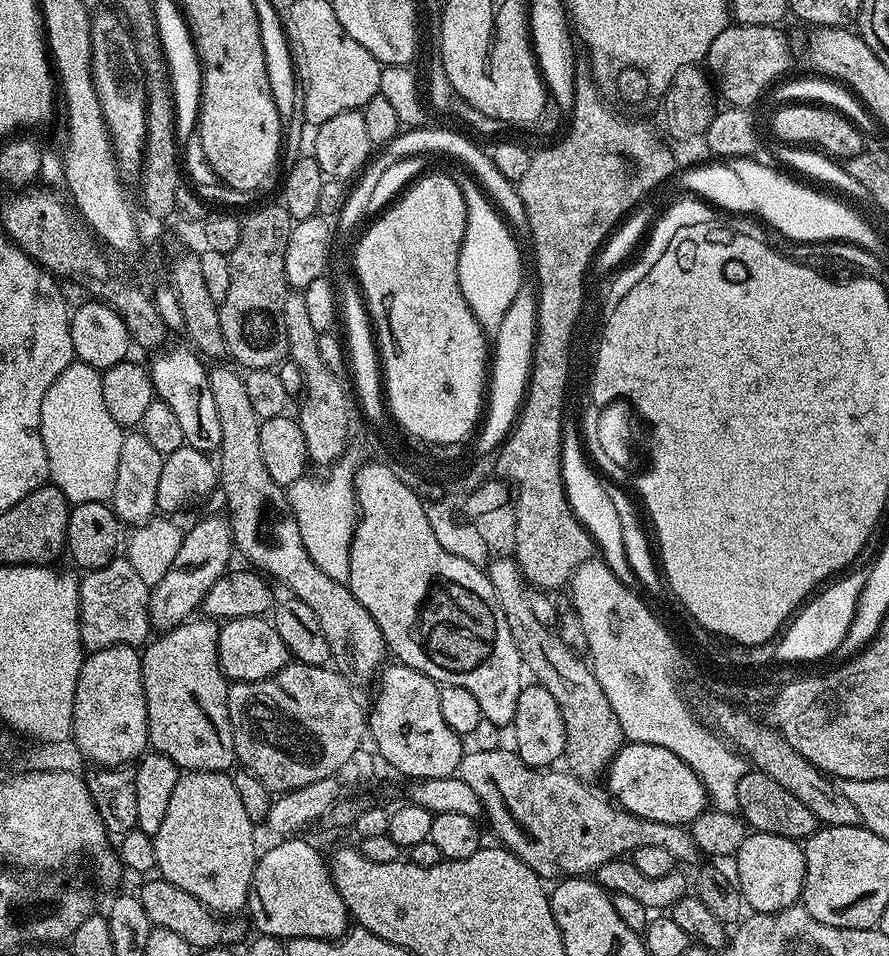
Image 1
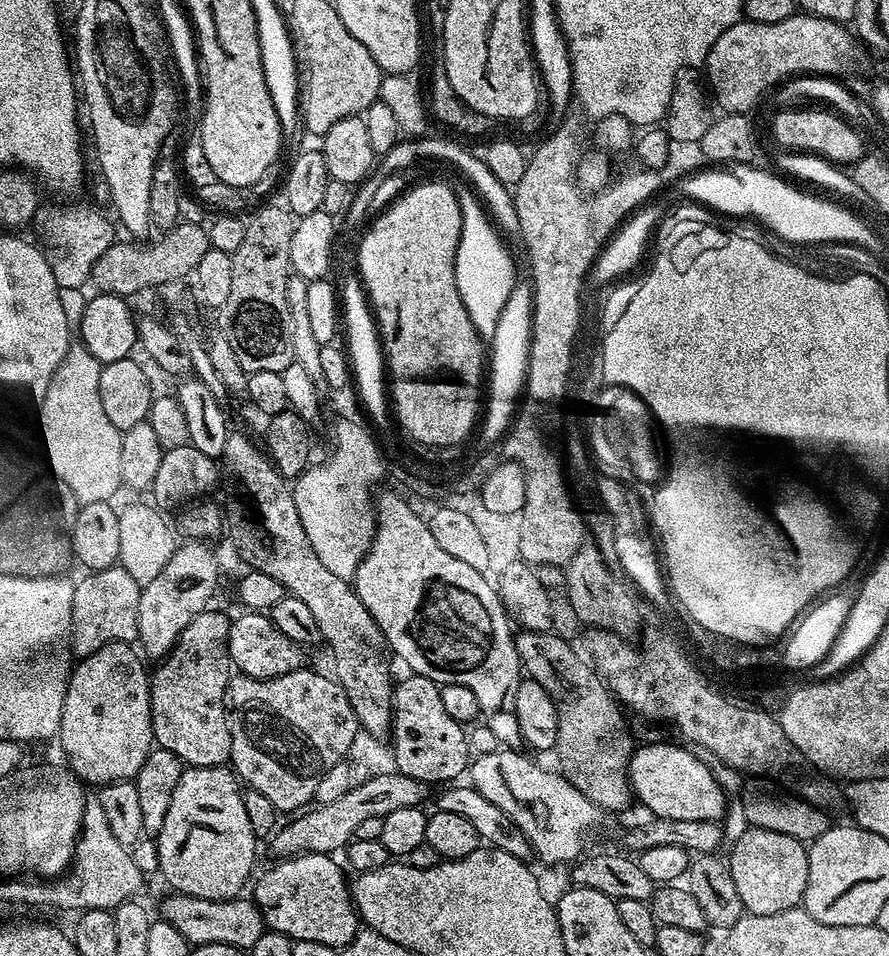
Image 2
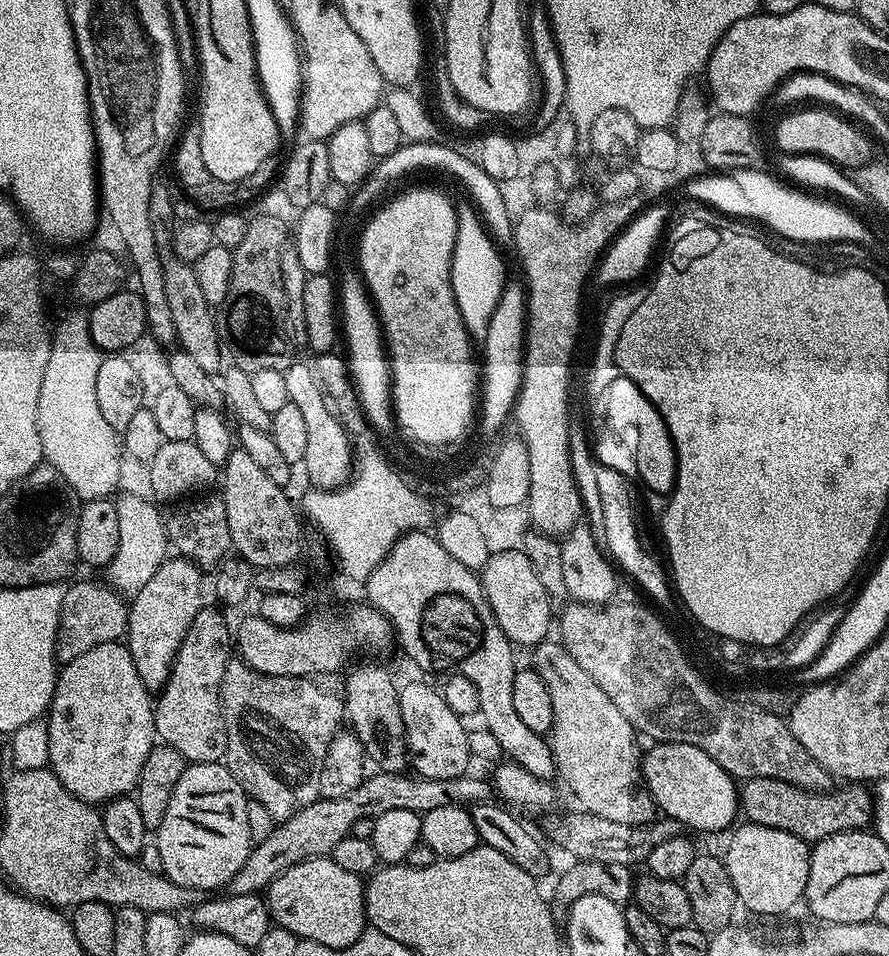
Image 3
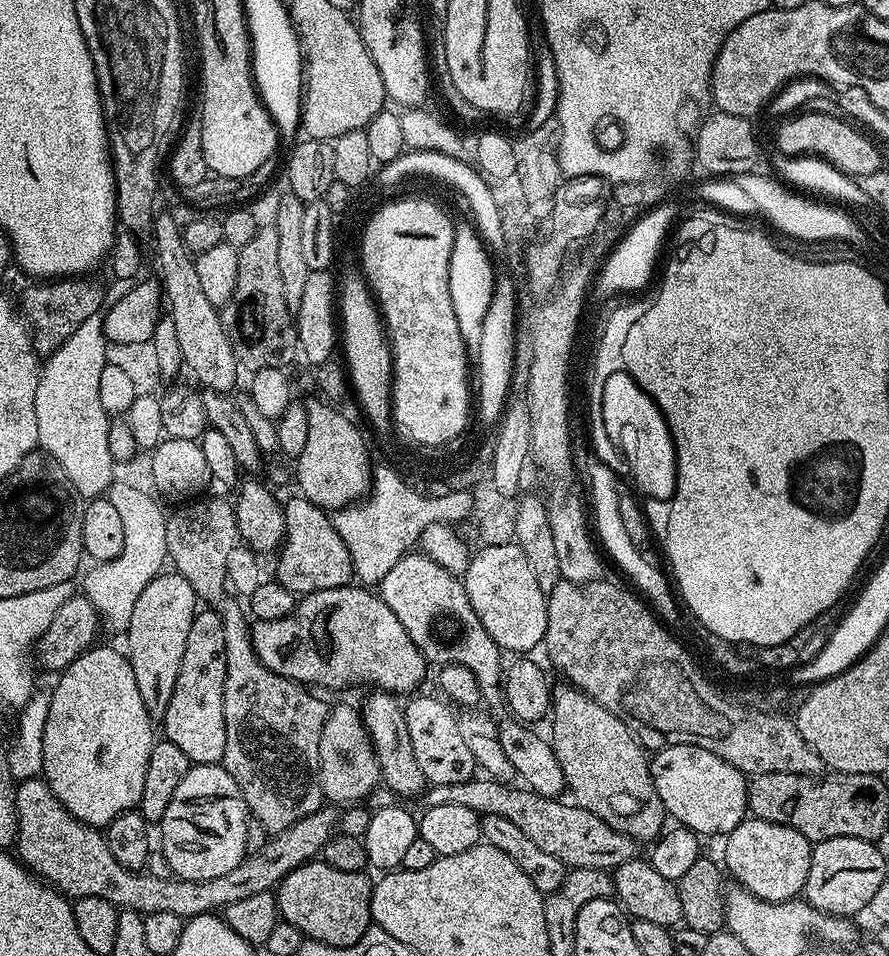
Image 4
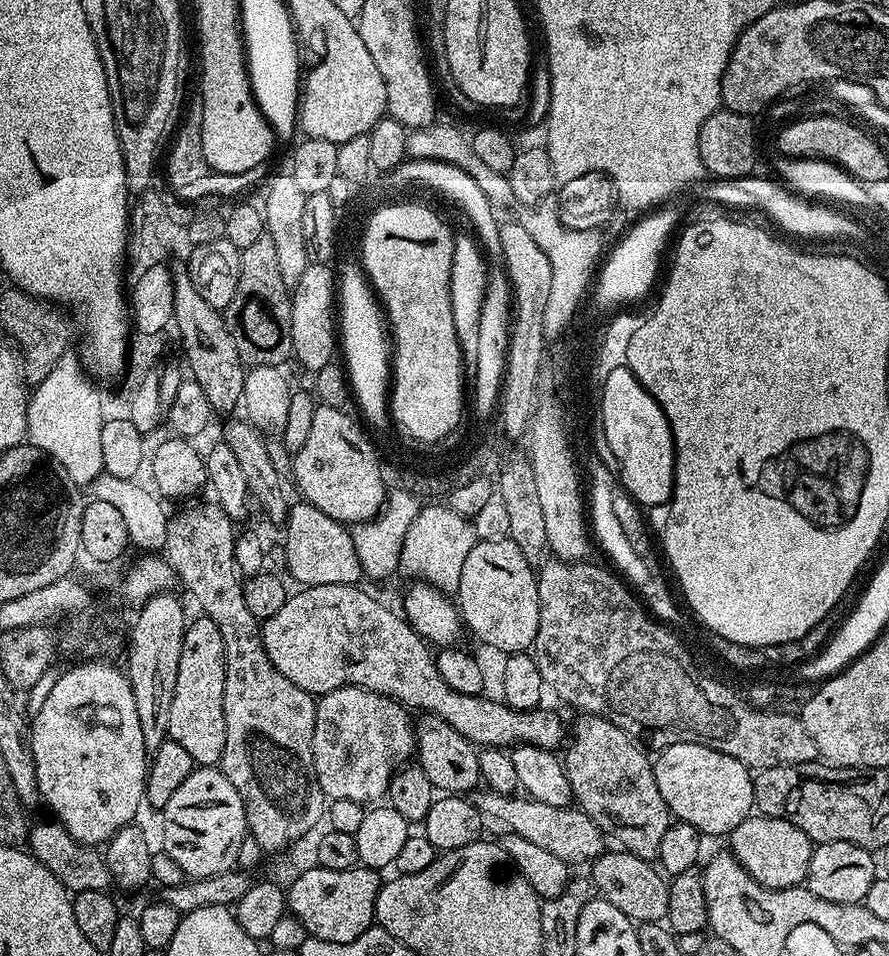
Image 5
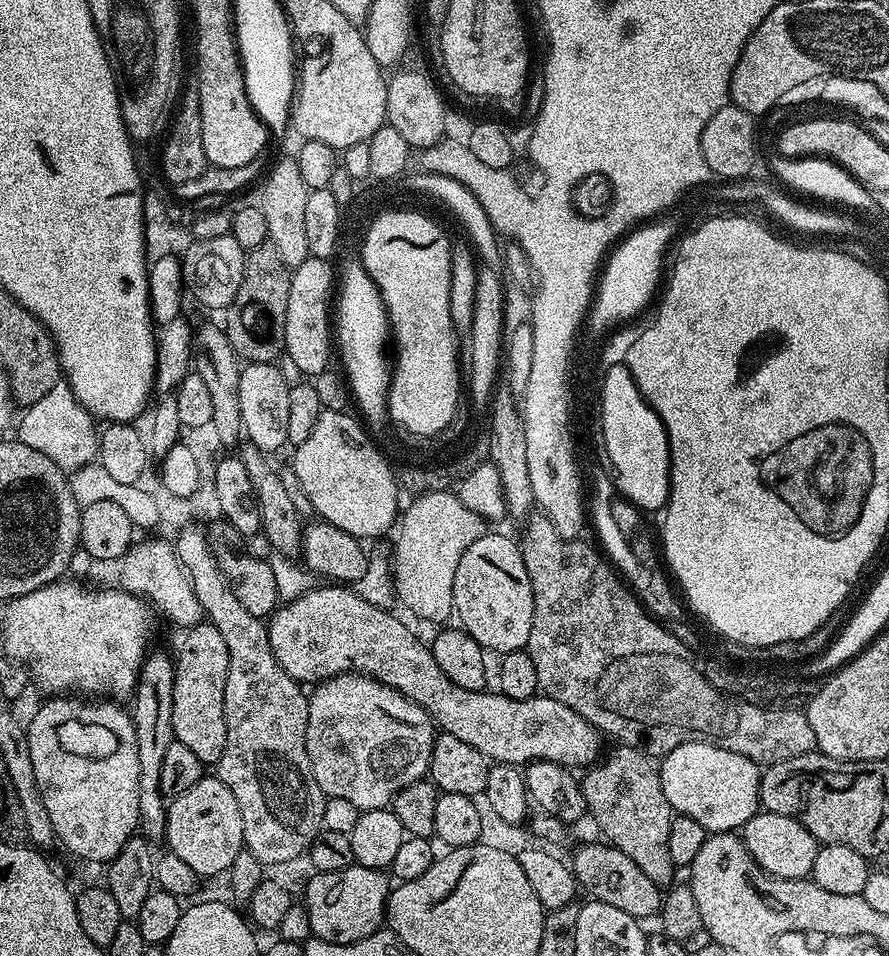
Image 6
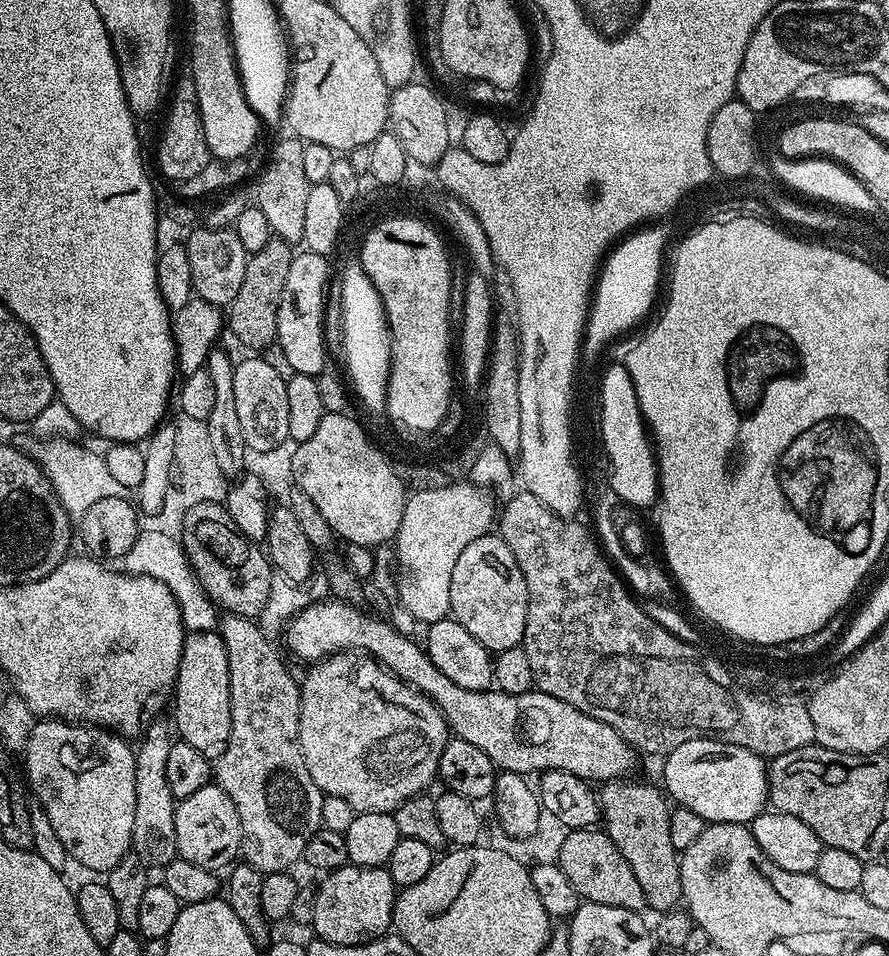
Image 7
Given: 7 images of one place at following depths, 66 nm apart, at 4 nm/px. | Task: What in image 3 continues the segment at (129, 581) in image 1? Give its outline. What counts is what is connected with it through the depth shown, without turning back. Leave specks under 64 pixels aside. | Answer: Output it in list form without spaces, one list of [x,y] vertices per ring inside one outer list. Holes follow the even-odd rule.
[[[80,580],[77,584],[69,583],[64,589],[62,610],[60,611],[60,635],[58,637],[58,660],[66,665],[78,654],[86,654],[86,650],[94,650],[94,646],[102,646],[111,640],[119,641],[128,630],[128,604],[125,597],[107,583],[95,584],[92,580]]]

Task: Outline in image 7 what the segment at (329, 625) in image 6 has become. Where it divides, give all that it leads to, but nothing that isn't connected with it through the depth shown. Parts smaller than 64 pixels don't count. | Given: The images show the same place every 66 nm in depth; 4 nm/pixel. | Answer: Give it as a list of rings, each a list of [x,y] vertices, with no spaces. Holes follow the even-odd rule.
[[[335,598],[313,602],[298,613],[286,627],[288,648],[300,660],[315,662],[341,650],[355,650],[374,657],[388,671],[420,691],[430,696],[436,709],[448,723],[448,731],[457,740],[478,746],[490,762],[494,762],[501,772],[522,772],[543,774],[550,770],[562,770],[589,782],[607,782],[629,775],[636,764],[638,753],[627,744],[606,722],[590,718],[582,710],[570,706],[562,698],[533,690],[522,694],[506,694],[499,690],[471,692],[454,686],[419,643],[408,636],[396,632],[392,624],[367,616],[355,603]]]

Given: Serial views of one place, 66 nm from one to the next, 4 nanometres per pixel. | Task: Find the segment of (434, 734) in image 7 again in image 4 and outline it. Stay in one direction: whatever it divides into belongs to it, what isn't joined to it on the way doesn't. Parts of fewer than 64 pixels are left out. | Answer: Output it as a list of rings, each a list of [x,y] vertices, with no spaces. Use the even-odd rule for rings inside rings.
[[[340,704],[329,711],[318,742],[318,766],[320,789],[324,791],[325,801],[333,805],[363,801],[360,800],[363,796],[364,799],[371,797],[372,791],[378,787],[380,766],[364,725],[364,717],[357,709],[355,712],[350,705]]]

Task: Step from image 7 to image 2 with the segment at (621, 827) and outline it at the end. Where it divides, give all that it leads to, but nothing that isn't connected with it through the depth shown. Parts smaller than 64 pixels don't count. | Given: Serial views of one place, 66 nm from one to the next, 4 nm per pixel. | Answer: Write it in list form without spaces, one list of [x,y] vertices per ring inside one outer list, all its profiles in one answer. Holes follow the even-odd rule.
[[[520,630],[514,639],[527,679],[538,682],[538,686],[550,694],[554,710],[558,710],[554,756],[560,759],[559,771],[605,813],[622,811],[634,800],[632,786],[628,783],[628,764],[632,760],[634,743],[616,697],[596,673],[595,667],[583,655],[580,657],[571,648],[573,645],[561,636],[555,636],[550,630]]]

